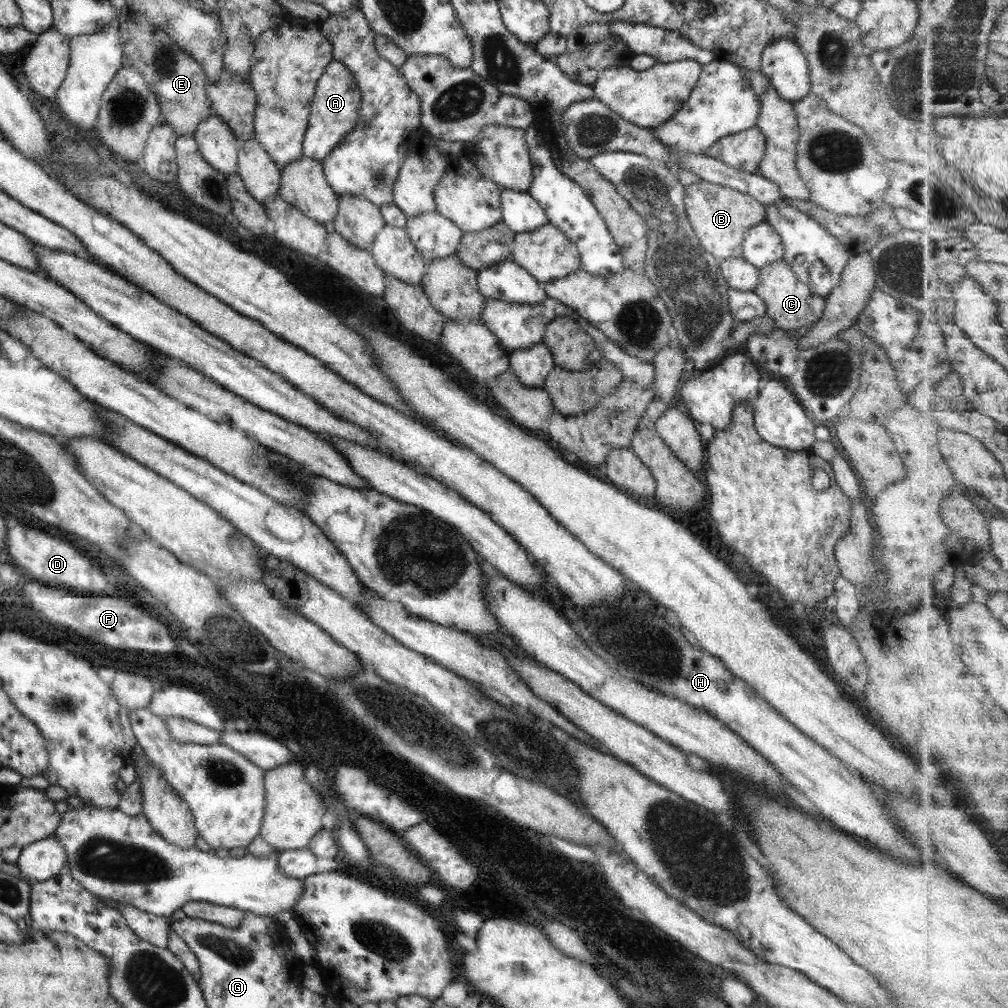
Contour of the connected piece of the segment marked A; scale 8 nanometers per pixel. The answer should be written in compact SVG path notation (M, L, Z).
M332 59L322 73L311 102L311 115L303 140L303 156L323 160L340 144L357 125L362 102L361 90L345 64Z

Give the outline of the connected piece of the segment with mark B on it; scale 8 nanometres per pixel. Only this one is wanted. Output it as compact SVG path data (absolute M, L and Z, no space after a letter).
M702 180L684 187L683 201L692 231L700 240L700 245L718 262L742 257L742 246L748 230L754 225L766 222L767 218L767 206L760 204L753 196Z

